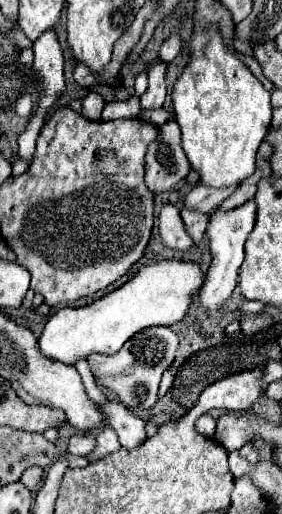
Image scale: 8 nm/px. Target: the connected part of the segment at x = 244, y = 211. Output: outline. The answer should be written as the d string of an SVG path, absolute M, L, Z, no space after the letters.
M248 201L236 209L230 211L214 211L208 225L208 239L210 239L210 251L212 251L212 265L208 269L208 277L204 281L204 287L200 291L200 301L206 307L208 313L214 313L234 291L238 269L244 261L244 241L248 233L252 231L256 221L256 205L254 201Z

